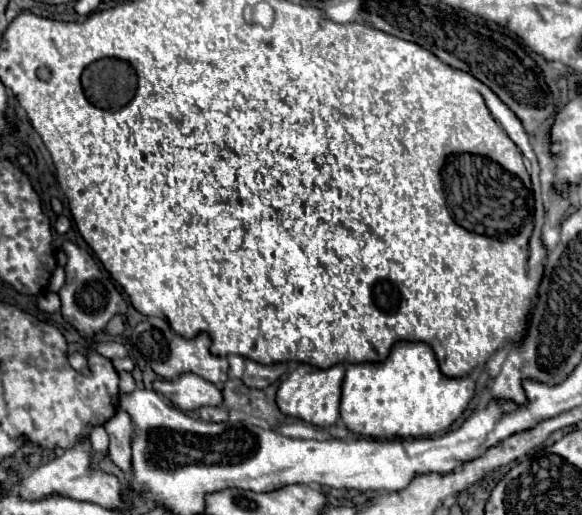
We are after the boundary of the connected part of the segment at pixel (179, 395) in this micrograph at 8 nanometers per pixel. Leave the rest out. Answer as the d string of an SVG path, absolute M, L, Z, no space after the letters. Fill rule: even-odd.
M182 374L174 380L160 380L154 382L154 388L184 412L202 406L220 406L224 400L222 392L212 382L206 382L196 374Z

